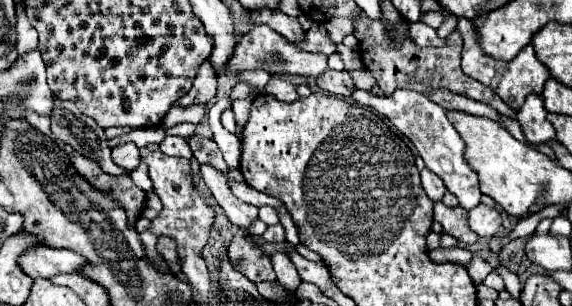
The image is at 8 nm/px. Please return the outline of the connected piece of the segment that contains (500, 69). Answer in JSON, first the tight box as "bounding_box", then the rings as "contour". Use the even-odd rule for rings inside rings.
{"bounding_box":[457,17,548,109],"contour":[[[458,17],[457,29],[461,35],[464,35],[464,51],[462,51],[462,71],[466,75],[470,75],[472,79],[484,83],[486,87],[490,87],[492,91],[496,91],[500,95],[500,99],[504,103],[508,103],[512,109],[520,109],[526,95],[528,93],[542,93],[544,89],[544,81],[548,79],[548,67],[544,63],[538,61],[536,53],[534,53],[534,47],[532,45],[526,45],[512,61],[502,61],[502,59],[494,59],[494,57],[488,57],[482,49],[480,49],[480,43],[478,43],[478,31],[474,27],[472,21],[464,17]]]}

